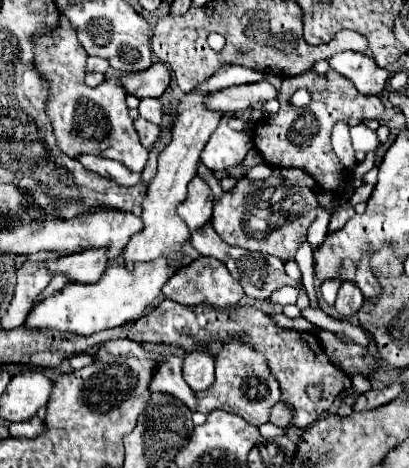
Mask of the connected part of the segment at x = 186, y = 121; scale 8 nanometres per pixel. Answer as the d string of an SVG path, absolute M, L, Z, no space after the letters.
M190 93L182 95L176 105L176 119L172 125L172 141L164 147L164 151L158 155L158 171L154 179L148 185L146 201L142 203L142 223L144 227L130 237L126 249L124 249L124 263L128 269L132 269L138 261L152 261L158 257L176 257L182 255L182 243L190 241L190 229L186 229L186 223L178 217L178 205L182 199L186 199L186 187L190 179L198 171L200 153L208 141L208 137L218 127L224 113L206 109L204 105L204 93Z

